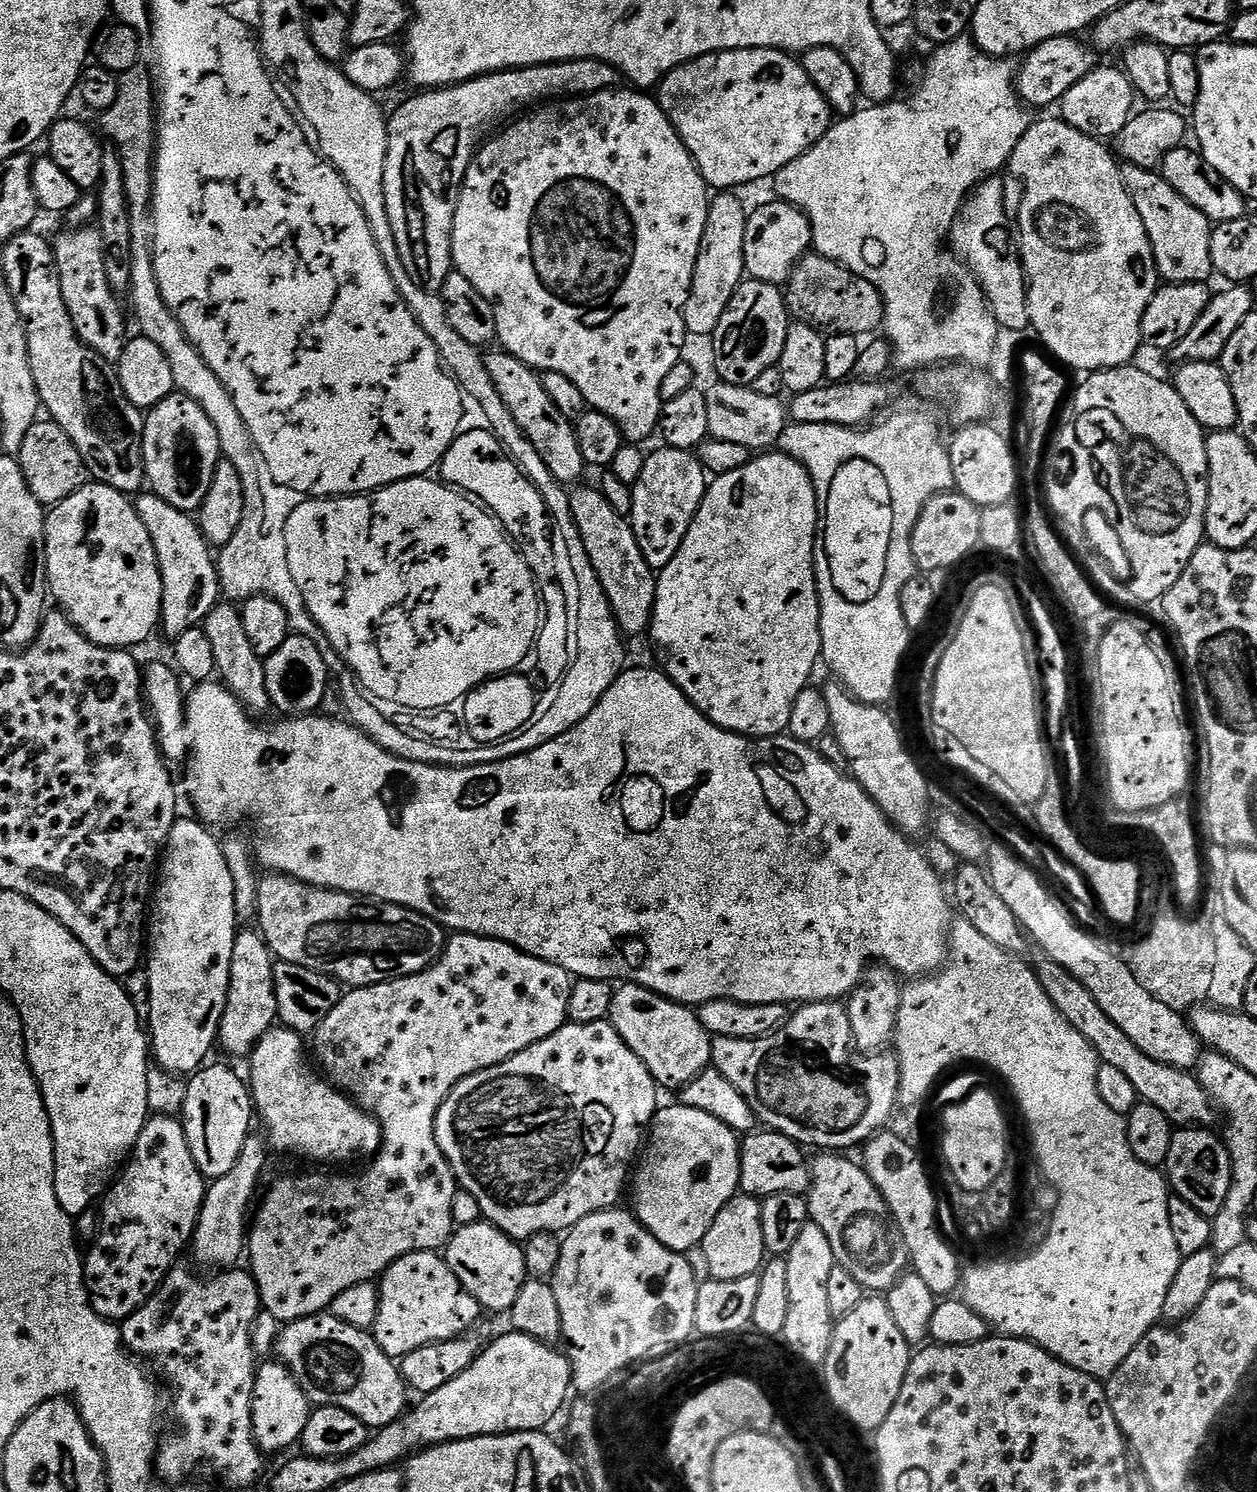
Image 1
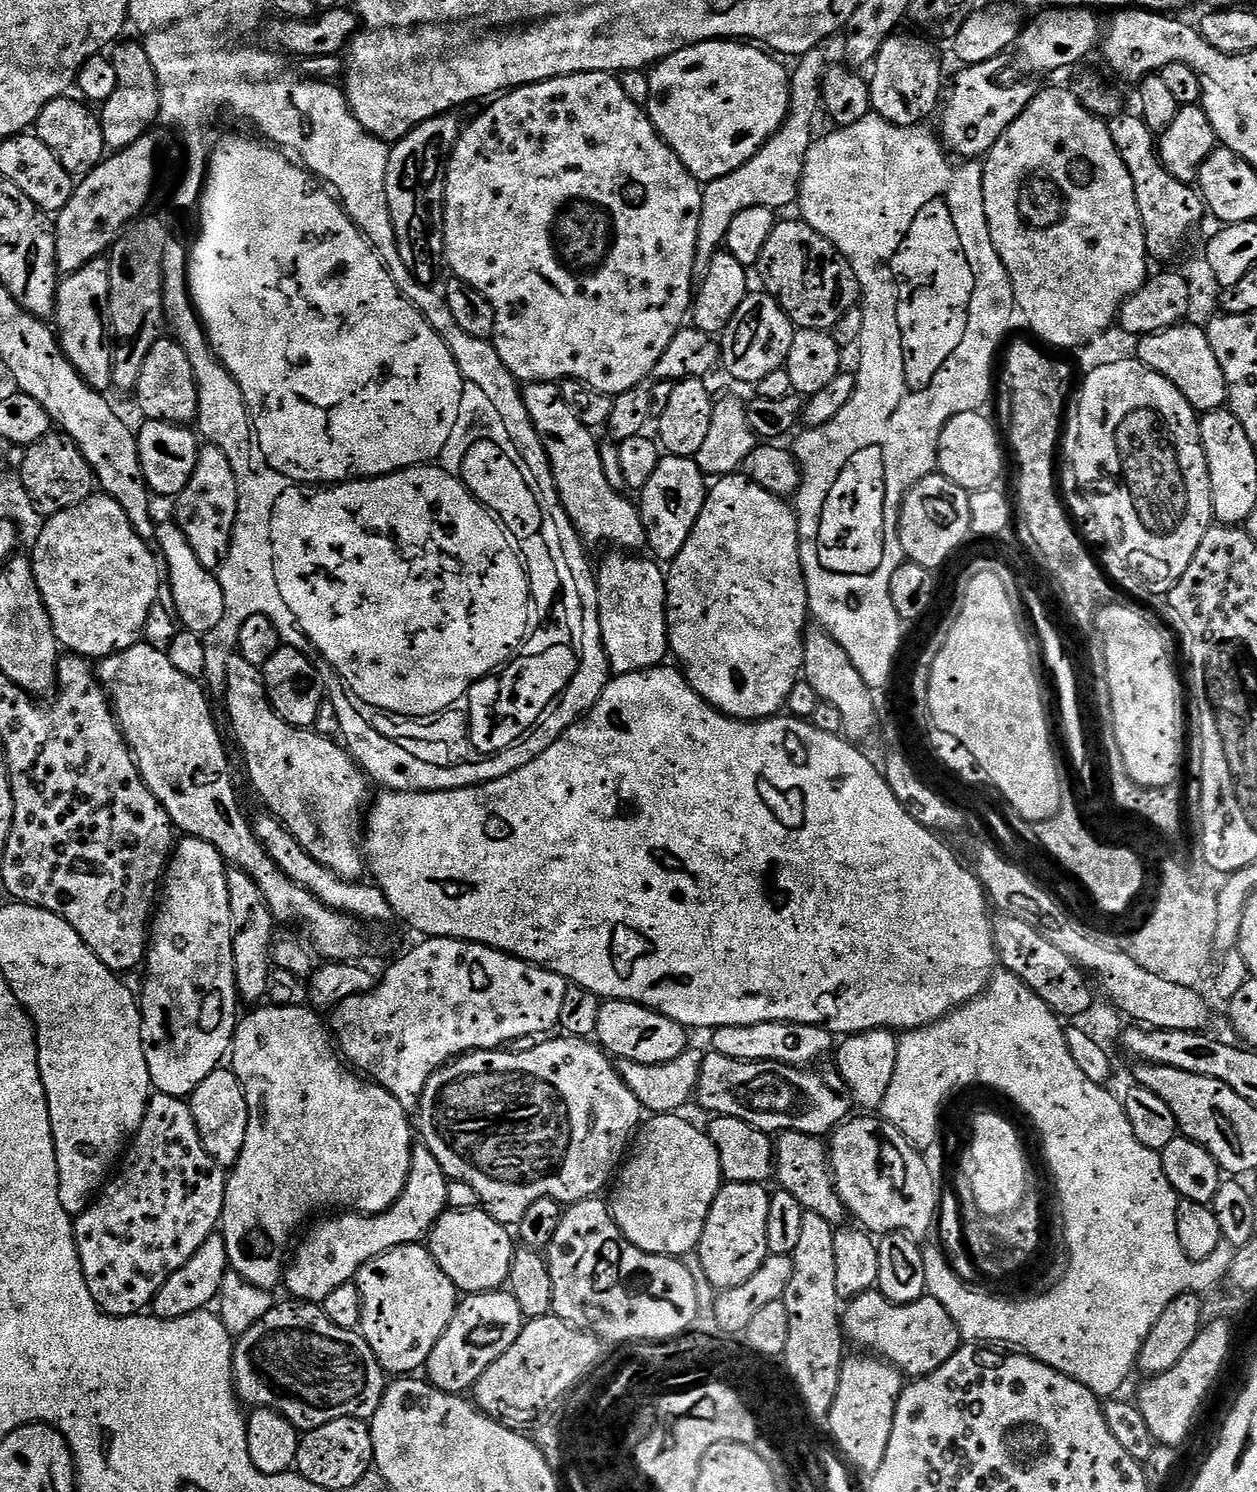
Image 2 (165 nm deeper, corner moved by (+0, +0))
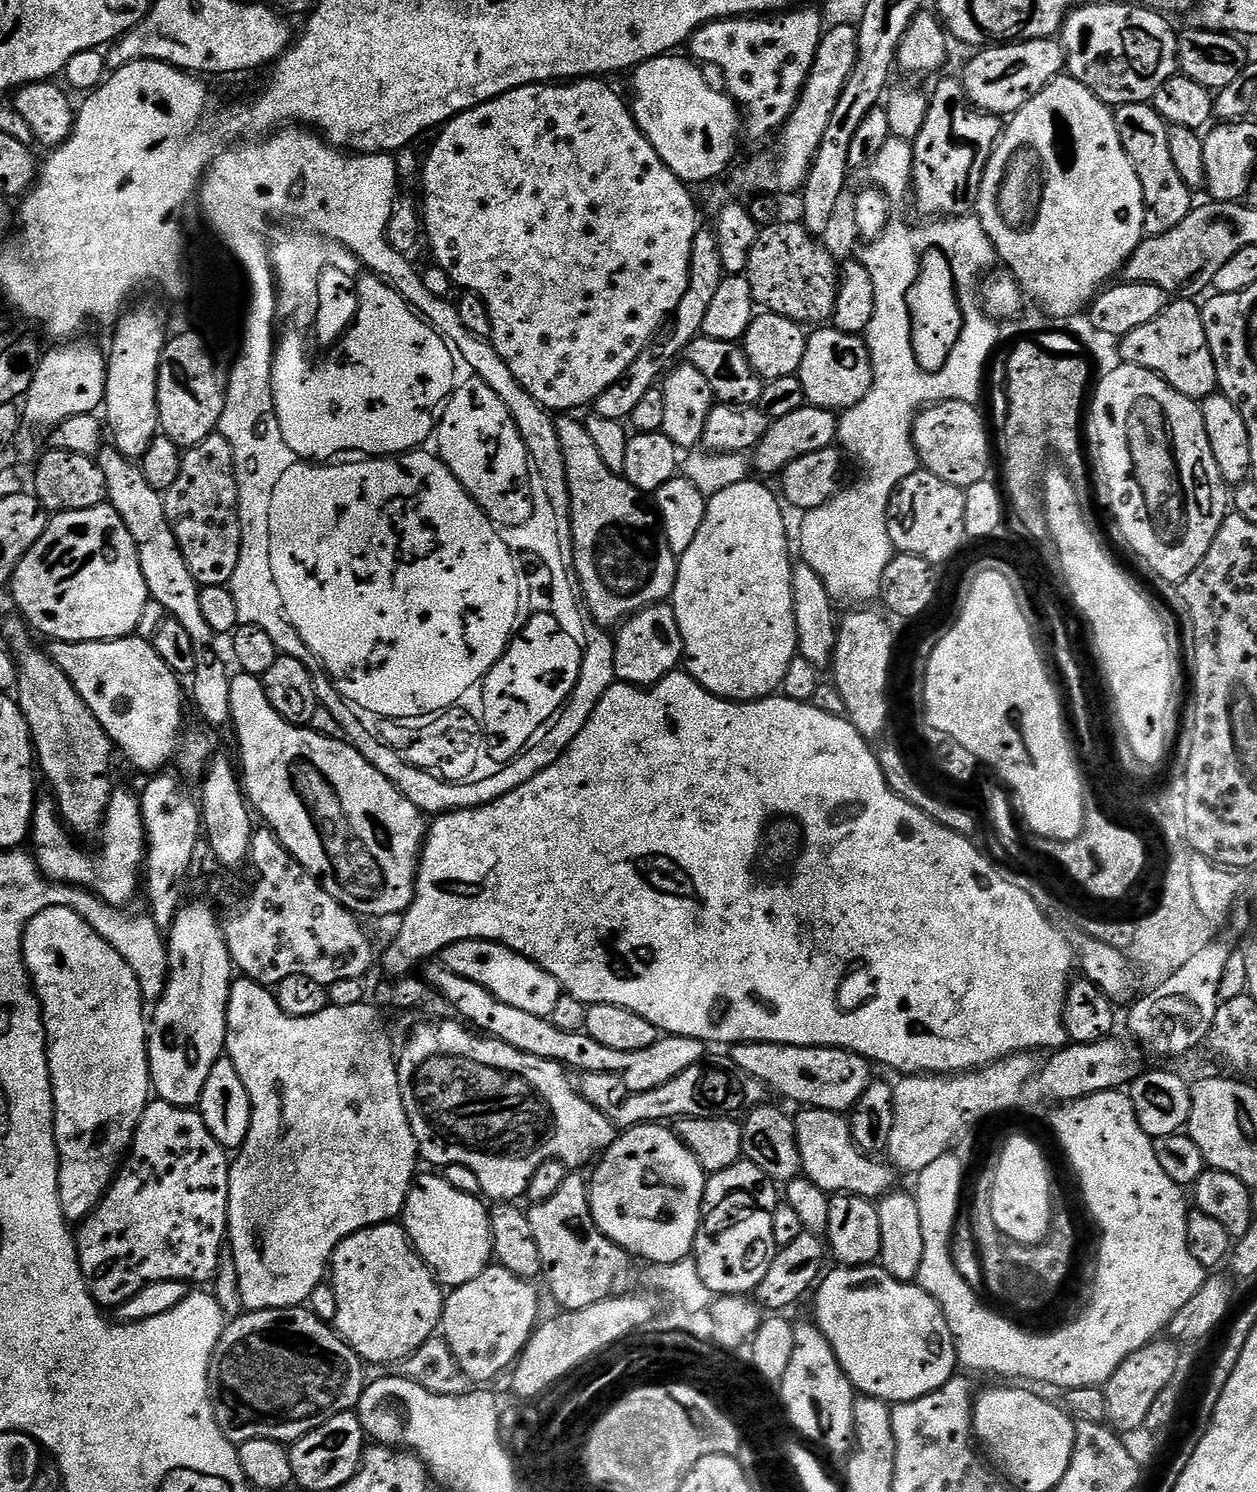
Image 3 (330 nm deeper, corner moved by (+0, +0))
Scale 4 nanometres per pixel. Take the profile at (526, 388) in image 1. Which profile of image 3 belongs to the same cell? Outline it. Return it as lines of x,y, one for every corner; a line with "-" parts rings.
564,414
556,420
558,446
562,446
566,466
568,515
572,518
572,567
580,580
580,596
588,616
601,628
612,630
635,612
641,612
652,604
663,604
671,597
678,558
670,550
659,515
650,507
649,501
647,504
644,501
647,499
623,475
606,467
590,438
587,423
580,421
579,424
572,418

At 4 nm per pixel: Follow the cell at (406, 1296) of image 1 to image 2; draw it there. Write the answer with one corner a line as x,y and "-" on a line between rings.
423,1243
398,1246
370,1258
354,1283
360,1288
362,1318
358,1329
374,1350
385,1373
400,1378
425,1367
450,1318
454,1318
458,1290

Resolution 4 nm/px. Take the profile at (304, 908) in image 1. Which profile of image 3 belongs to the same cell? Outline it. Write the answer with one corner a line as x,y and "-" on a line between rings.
133,634
130,636
123,636
120,640
91,640
90,642
66,642
65,640
53,640
47,645
46,651
51,660
55,662
62,670
62,674
66,674
66,678
70,678
70,682
74,686
74,690
78,690
78,694
82,694
82,702
86,702
86,706
90,706
90,710
94,714
94,718
98,718
98,722
106,730
106,734
111,738
113,745
117,749
120,748
128,755
128,760
136,768
141,768
142,771
148,772
147,774
156,774
168,764
168,760
172,760
176,756
176,764
179,775
187,778
189,781
199,781
203,777
204,773
208,771
208,762
214,755
214,749
212,749
212,740
207,736
209,733
204,732
188,732
184,736
184,700
186,704
186,692
180,689
180,683
182,683
181,677
172,672
170,666
166,664
159,657
158,650
155,649
153,641
146,638
143,640
140,634

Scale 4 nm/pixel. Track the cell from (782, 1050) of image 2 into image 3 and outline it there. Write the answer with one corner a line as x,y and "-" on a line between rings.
754,1042
737,1044
731,1049
731,1063
737,1064
747,1076
758,1078
765,1089
777,1092
788,1100
810,1108
825,1108
827,1112
847,1113
862,1098
868,1085
874,1079
873,1065
857,1052
847,1052
845,1048
807,1048
793,1044
775,1044
774,1042

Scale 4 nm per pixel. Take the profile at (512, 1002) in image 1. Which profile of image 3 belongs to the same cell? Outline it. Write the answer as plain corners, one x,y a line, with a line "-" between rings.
463,940
444,949
442,960
451,971
478,982
502,1002
518,1006
518,1010
551,1017
554,1006
558,1006
562,994
560,983
533,960
511,952
504,944
496,944
493,940

